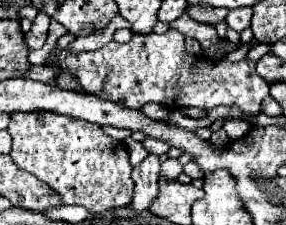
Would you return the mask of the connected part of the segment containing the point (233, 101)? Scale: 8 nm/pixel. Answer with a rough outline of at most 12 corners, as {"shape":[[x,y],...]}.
{"shape":[[183,33],[133,35],[45,65],[129,109],[257,115],[257,61],[215,65]]}

